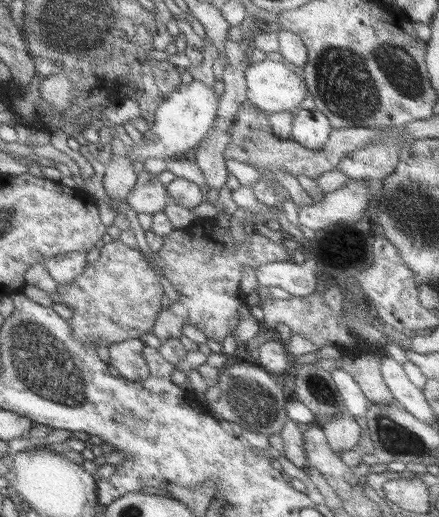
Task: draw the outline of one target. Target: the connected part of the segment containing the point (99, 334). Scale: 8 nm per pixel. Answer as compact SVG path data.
M119 240L106 244L100 258L89 262L85 272L71 284L60 285L58 293L63 298L62 303L74 312L68 319L73 335L93 347L110 347L113 343L141 338L149 331L153 333L165 310L165 287L159 275L141 250Z

